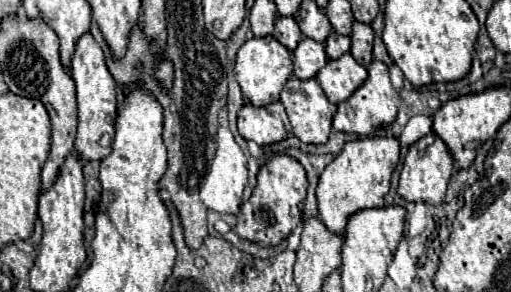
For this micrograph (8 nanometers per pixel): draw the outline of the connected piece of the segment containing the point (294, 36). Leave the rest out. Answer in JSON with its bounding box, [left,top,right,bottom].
[273,18,301,50]

